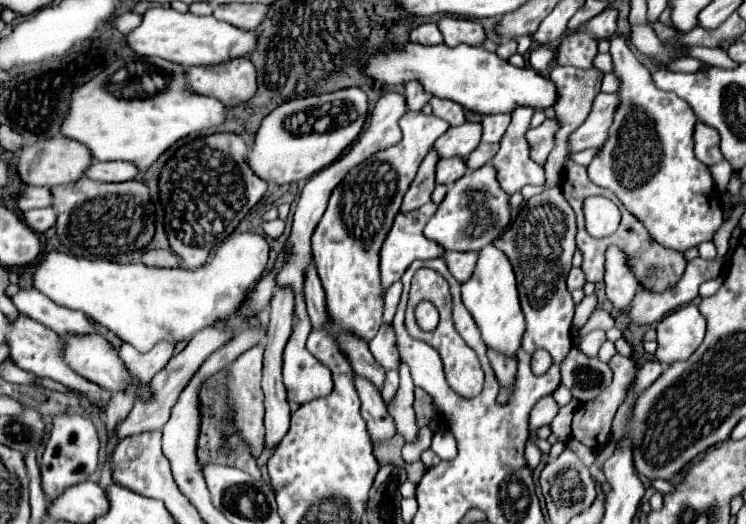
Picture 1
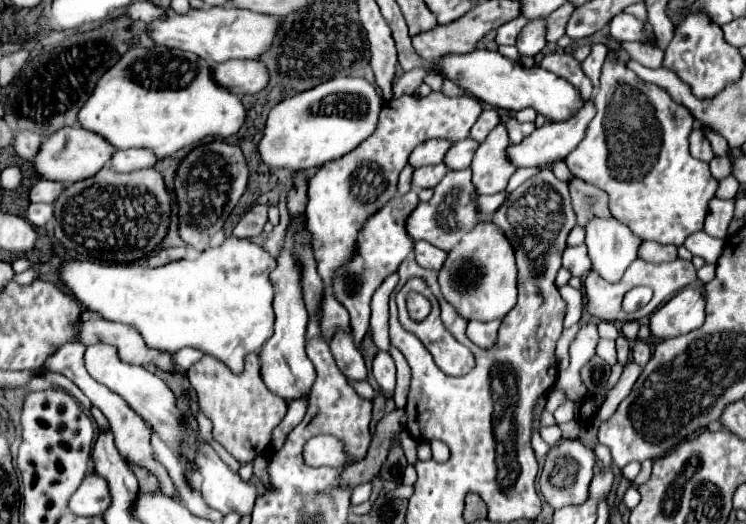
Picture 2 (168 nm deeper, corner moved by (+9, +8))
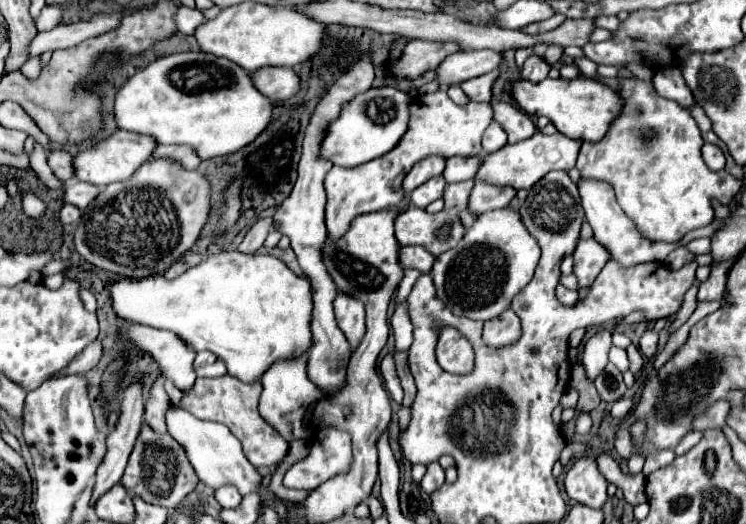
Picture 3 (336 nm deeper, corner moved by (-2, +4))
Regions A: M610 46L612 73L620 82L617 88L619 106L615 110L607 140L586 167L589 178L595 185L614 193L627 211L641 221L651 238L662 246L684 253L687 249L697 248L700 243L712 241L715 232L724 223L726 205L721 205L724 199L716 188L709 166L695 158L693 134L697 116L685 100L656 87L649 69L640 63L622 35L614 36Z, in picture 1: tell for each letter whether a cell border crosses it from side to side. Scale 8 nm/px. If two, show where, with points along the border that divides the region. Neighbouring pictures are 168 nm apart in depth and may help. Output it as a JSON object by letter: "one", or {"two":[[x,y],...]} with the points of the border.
{"A":"one"}

